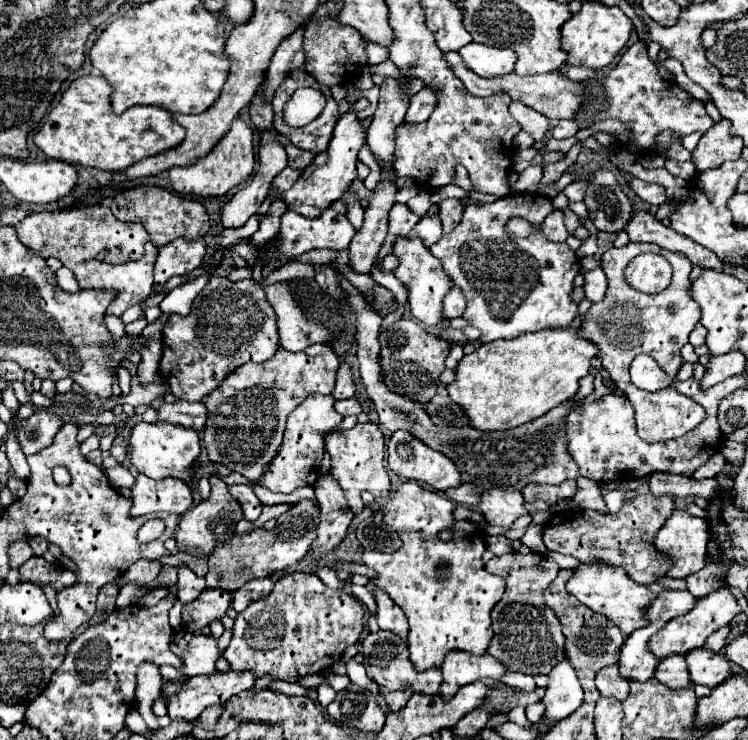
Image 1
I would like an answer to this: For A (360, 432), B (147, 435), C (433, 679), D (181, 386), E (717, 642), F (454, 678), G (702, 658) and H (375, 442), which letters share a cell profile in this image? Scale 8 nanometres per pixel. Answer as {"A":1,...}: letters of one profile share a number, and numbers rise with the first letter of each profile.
{"A":1,"B":2,"C":3,"D":4,"E":5,"F":6,"G":7,"H":1}

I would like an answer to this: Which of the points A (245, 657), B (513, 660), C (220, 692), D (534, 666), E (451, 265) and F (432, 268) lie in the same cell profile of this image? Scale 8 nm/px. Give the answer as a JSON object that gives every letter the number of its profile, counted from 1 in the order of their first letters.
{"A":1,"B":2,"C":3,"D":2,"E":4,"F":5}

